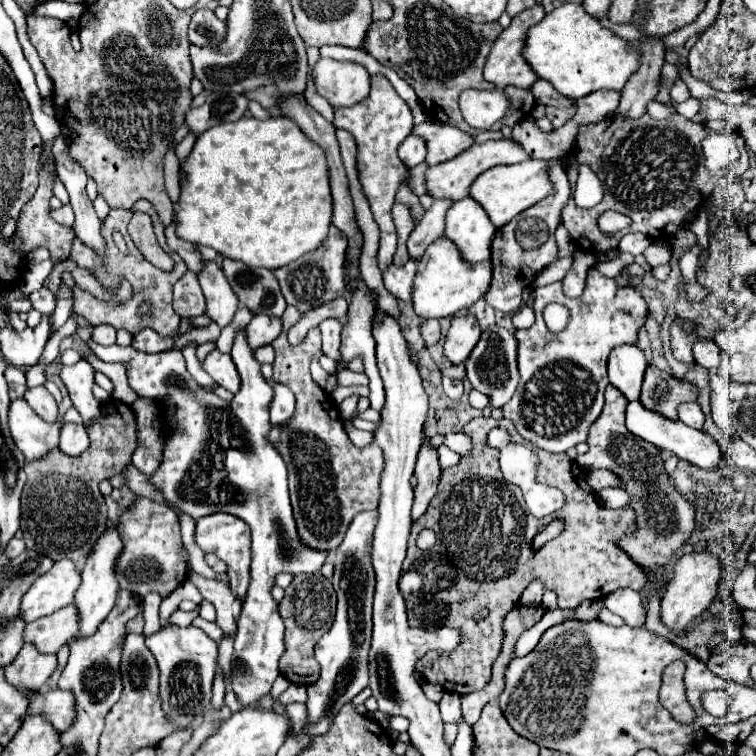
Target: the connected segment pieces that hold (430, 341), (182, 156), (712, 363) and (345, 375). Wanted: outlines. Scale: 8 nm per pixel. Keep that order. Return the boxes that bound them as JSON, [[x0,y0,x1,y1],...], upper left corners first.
[[420,320,440,348],[176,134,196,163],[692,340,722,368],[336,368,369,386]]

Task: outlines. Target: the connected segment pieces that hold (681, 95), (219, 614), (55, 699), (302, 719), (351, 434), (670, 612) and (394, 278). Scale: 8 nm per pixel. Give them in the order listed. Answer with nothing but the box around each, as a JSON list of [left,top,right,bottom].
[[670,78,690,102],[188,570,234,638],[30,690,74,732],[286,704,306,734],[345,421,374,448],[660,552,722,632],[382,260,416,300]]

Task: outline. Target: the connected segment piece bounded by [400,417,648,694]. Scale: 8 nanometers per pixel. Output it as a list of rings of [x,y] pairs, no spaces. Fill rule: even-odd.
[[[475,418],[464,426],[462,432],[472,439],[472,452],[458,466],[442,470],[438,494],[430,502],[428,512],[412,524],[408,556],[400,578],[400,592],[408,606],[410,624],[462,630],[464,640],[452,654],[428,652],[416,664],[424,680],[458,694],[482,690],[490,682],[492,660],[502,646],[502,620],[518,604],[520,594],[534,578],[542,578],[546,586],[558,586],[560,608],[576,608],[584,598],[596,600],[620,588],[640,590],[648,584],[646,570],[616,544],[618,536],[634,532],[634,510],[604,508],[588,486],[584,468],[578,468],[566,452],[552,454],[540,450],[538,476],[542,476],[544,484],[562,490],[566,504],[550,516],[532,516],[522,490],[504,480],[498,464],[499,450],[485,443],[491,430],[490,418]],[[554,518],[566,520],[566,530],[540,550],[534,550],[534,536]],[[422,528],[432,528],[438,538],[436,546],[426,552],[416,546],[416,536]],[[480,606],[488,606],[490,616],[476,622],[472,614]]]

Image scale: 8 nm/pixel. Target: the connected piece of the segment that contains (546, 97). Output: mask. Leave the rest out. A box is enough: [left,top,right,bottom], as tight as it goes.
[532,80,574,108]

